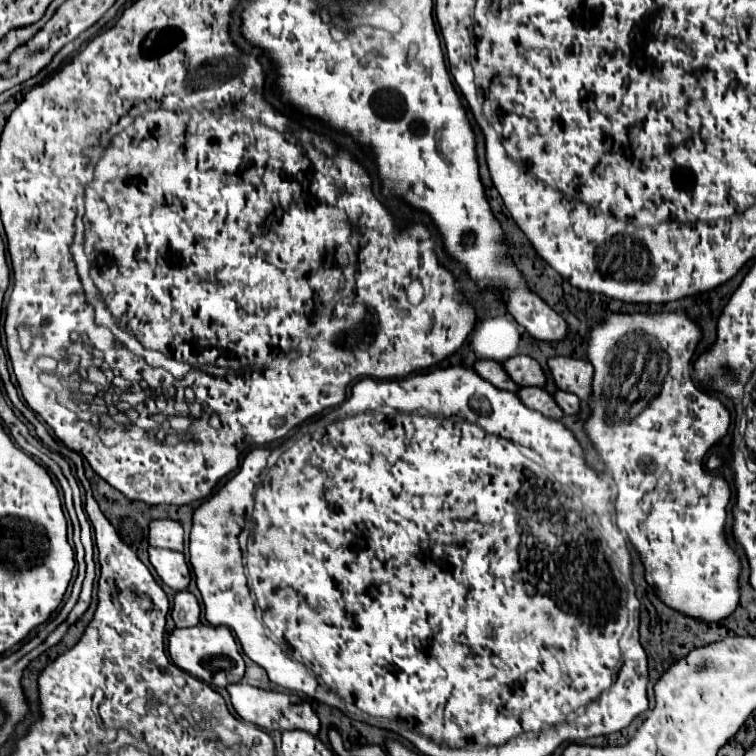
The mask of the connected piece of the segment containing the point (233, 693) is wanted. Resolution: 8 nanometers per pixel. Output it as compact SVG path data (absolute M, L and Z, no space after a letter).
M245 682L239 684L231 684L227 688L229 696L231 696L231 704L235 708L235 712L245 720L251 722L263 730L307 730L311 734L319 732L319 718L313 712L311 704L297 696L297 694L285 694L285 692L277 692L273 690L261 690L261 688L253 688Z

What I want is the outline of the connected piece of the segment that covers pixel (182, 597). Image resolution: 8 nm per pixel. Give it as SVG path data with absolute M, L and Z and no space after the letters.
M177 592L175 600L173 600L173 620L177 624L177 628L189 628L189 626L197 626L199 624L199 602L191 592Z

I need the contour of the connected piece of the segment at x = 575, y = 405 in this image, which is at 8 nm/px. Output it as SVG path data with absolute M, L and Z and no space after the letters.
M555 392L555 402L565 410L565 414L579 414L581 412L581 402L575 394L571 392Z

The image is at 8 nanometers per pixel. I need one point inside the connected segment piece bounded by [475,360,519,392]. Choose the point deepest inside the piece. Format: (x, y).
(492, 371)

